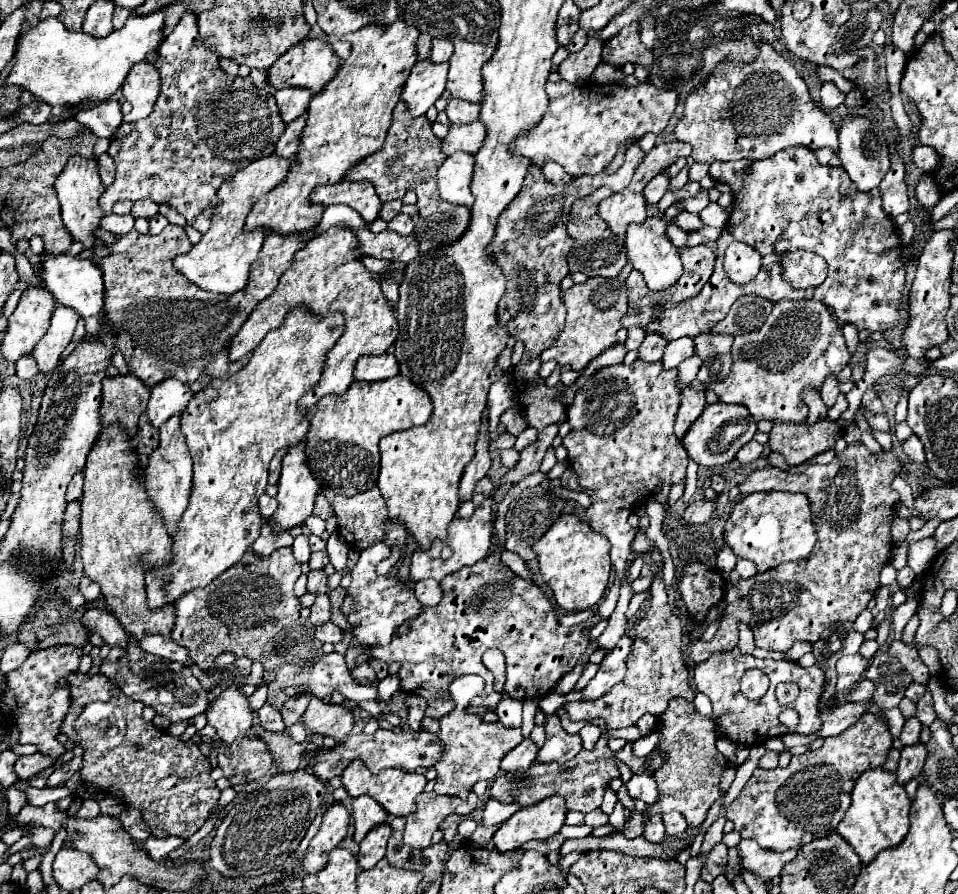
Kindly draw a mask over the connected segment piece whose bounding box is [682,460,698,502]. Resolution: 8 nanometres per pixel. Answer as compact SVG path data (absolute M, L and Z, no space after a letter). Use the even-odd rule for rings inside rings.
M690 460L690 464L688 464L688 476L686 476L686 492L682 496L684 502L692 502L692 496L696 492L696 488L698 488L698 484L696 484L696 478L698 478L696 470L698 470L698 466Z

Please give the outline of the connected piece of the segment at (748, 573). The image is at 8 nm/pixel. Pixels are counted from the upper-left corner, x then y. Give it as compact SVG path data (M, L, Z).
M738 560L736 572L740 574L740 578L752 578L758 570L756 570L756 566L750 560Z

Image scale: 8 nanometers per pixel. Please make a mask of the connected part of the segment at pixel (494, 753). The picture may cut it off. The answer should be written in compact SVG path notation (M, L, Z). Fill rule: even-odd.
M454 708L450 714L440 718L438 736L446 752L442 754L440 762L434 766L438 772L434 792L458 796L458 798L468 798L476 782L494 780L500 770L500 760L524 740L520 728L504 728L500 726L500 722L488 724L482 720L482 716L472 716L466 710L458 710L458 708Z

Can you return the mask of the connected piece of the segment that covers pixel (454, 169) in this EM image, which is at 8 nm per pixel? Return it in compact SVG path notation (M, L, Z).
M456 152L448 156L438 168L438 188L440 196L446 202L462 204L468 208L472 206L474 202L474 194L470 190L472 170L474 170L472 158L474 156L468 152Z

